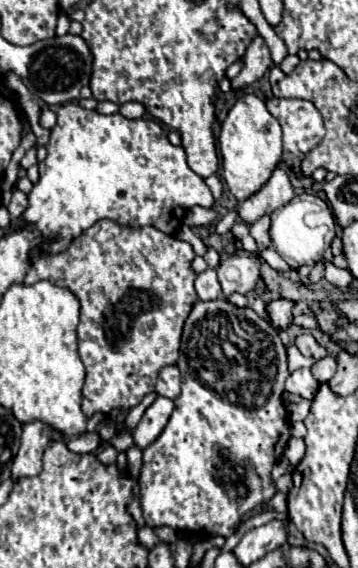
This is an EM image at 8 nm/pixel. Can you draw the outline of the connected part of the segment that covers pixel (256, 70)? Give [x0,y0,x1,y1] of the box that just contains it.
[232,37,272,89]

